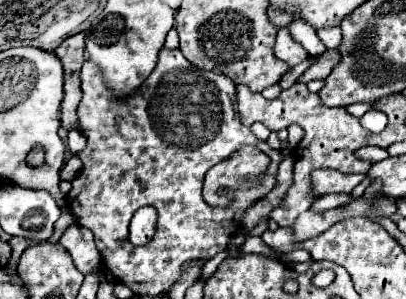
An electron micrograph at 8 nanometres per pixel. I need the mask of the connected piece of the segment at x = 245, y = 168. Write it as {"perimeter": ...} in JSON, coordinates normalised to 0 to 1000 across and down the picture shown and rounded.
{"perimeter":[[[603,488],[579,505],[559,538],[530,552],[500,612],[500,666],[520,692],[569,692],[579,639],[594,612],[633,619],[658,579],[663,525],[633,512],[631,492]]]}

